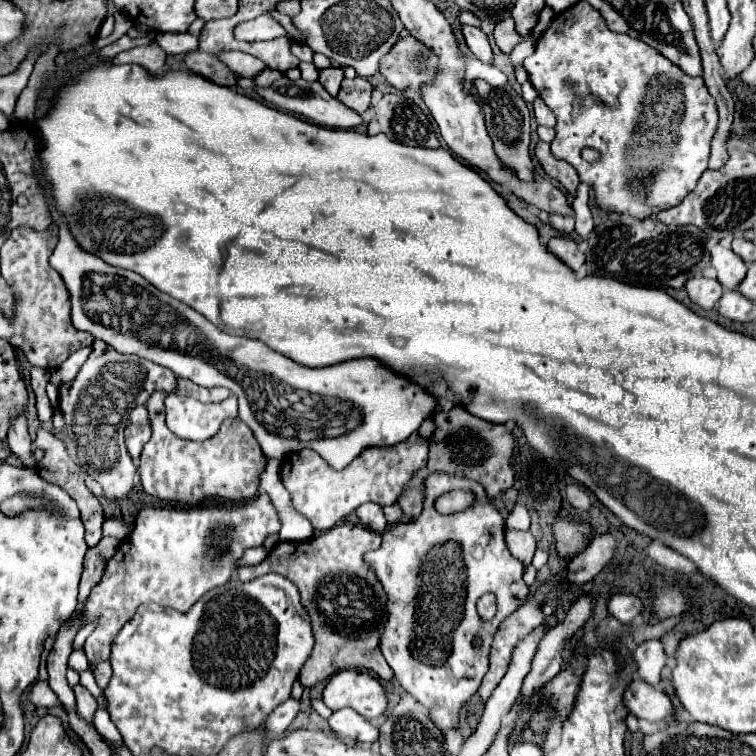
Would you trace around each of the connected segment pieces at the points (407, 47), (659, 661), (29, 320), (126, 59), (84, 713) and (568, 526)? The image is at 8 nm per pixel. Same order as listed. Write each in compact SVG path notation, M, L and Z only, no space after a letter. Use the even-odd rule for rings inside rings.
M413 36L399 38L393 48L379 60L379 74L397 90L413 90L419 92L423 86L433 84L433 78L439 72L439 56L427 48L423 42L419 42Z
M647 640L639 644L633 652L633 660L637 662L637 670L643 680L647 680L653 686L661 682L661 670L667 664L667 656L659 640Z
M19 226L11 232L11 236L7 238L7 242L3 246L3 252L1 252L1 274L7 280L7 284L11 286L11 290L15 292L11 328L13 328L15 336L25 336L23 344L15 346L15 348L21 348L25 352L27 360L33 366L47 368L47 370L53 370L59 364L63 364L71 356L71 352L75 352L77 348L91 346L91 340L93 340L89 332L75 330L75 326L71 322L71 300L69 300L71 296L67 292L67 286L65 286L63 278L59 276L59 272L49 266L49 256L53 252L55 244L57 244L57 238L49 230L37 232L29 226Z
M151 42L149 46L139 46L135 50L121 52L111 62L113 64L139 64L149 74L159 74L165 66L165 58L167 58L165 50L157 42Z
M81 684L73 686L73 692L75 692L75 698L77 698L77 714L89 722L93 726L93 716L97 712L97 700L91 696L91 692L87 688L83 688Z
M557 518L557 522L553 524L553 534L557 540L557 552L565 558L579 554L589 544L593 530L587 524L577 524L567 518Z

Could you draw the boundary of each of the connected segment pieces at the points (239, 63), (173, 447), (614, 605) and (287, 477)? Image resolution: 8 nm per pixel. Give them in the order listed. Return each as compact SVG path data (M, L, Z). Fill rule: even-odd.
M221 52L219 60L233 68L233 72L239 72L239 76L247 76L247 78L253 78L257 72L261 72L265 68L265 64L259 60L259 58L253 58L249 54L243 54L243 52Z
M177 378L175 392L155 390L151 394L151 398L147 400L147 410L153 436L143 446L139 460L143 490L159 500L181 502L189 506L237 508L239 504L253 500L259 494L259 474L263 472L267 458L263 456L263 450L259 448L255 436L251 436L247 424L243 424L239 418L225 420L221 430L205 442L183 440L165 426L165 398L169 394L191 396L199 402L215 402L231 396L227 388L203 388L183 378Z
M615 594L609 600L609 614L623 624L631 624L643 612L643 602L633 594Z
M413 432L405 442L387 448L367 448L363 450L347 468L331 468L317 452L299 450L283 458L282 481L289 491L292 503L303 512L315 530L325 532L333 528L339 520L355 512L363 502L377 502L381 506L397 502L397 498L407 490L413 474L427 466L427 440Z

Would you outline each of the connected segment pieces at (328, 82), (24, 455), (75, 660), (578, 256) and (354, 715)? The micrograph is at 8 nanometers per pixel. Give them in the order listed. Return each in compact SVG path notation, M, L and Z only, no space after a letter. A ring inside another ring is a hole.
M325 68L325 70L319 72L319 82L323 84L323 88L331 96L337 96L339 86L341 86L341 80L343 80L343 70L341 68Z
M25 412L21 416L17 414L11 420L7 442L9 442L11 452L15 456L19 456L27 468L35 466L35 460L31 456L31 438L29 438L29 432L27 432L27 416L25 416Z
M83 648L71 652L71 656L69 656L69 666L71 666L73 670L77 670L77 672L89 670L89 662L87 662L87 656L85 656Z
M563 234L553 236L553 238L547 242L547 246L549 246L549 250L551 250L555 256L559 256L563 262L567 262L569 268L573 268L573 270L579 270L581 264L585 262L585 254L579 252L577 242L575 242L573 238L569 238L569 236L563 236Z
M351 708L333 712L329 718L329 724L335 734L355 738L359 742L375 742L379 738L379 728L375 728L369 720L365 720L359 712Z

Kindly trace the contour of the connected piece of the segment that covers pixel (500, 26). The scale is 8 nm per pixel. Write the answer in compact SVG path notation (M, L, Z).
M503 18L501 22L497 22L497 24L495 24L493 38L495 38L497 46L499 46L505 54L511 54L513 46L517 46L517 44L523 40L523 38L515 32L513 18Z

